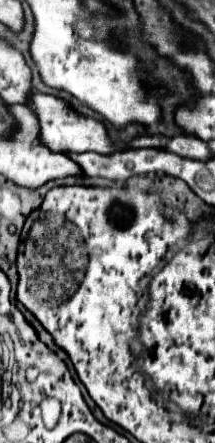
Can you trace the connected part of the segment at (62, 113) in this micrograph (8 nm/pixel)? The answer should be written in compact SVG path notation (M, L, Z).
M31 92L27 106L31 112L35 112L39 120L39 142L49 148L51 152L61 152L61 154L81 154L81 152L99 152L99 154L111 154L115 148L107 140L107 130L101 122L89 120L85 116L79 116L73 112L63 100L51 96L51 94L41 94L41 92Z

